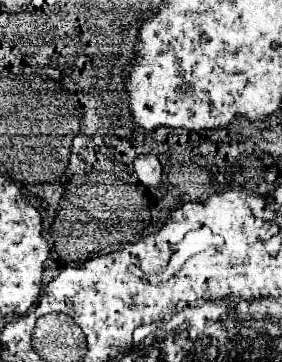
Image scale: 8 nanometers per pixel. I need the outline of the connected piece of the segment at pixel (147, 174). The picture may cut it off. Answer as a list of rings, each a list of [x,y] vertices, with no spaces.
[[[140,155],[134,159],[134,171],[140,179],[140,183],[146,183],[148,187],[160,187],[162,185],[162,165],[156,155]]]

